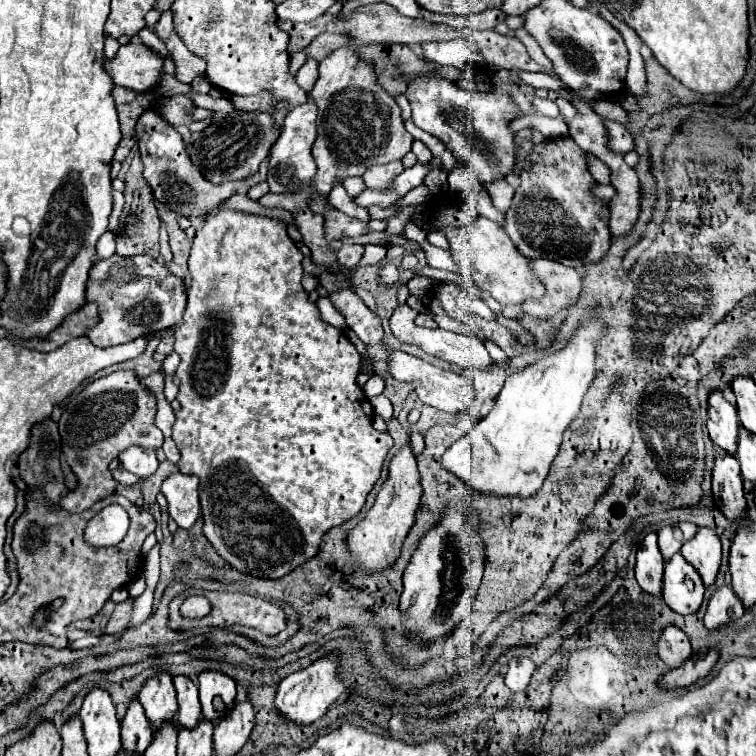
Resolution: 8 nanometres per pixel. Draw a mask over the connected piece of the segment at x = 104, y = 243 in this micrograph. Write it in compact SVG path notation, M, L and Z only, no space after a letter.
M106 231L100 239L98 239L98 259L106 259L106 257L112 257L115 254L115 237L112 235L112 231Z

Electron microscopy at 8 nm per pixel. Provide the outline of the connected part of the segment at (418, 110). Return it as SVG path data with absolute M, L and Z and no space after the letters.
M436 69L428 79L416 79L412 87L408 87L406 97L412 105L414 123L438 137L454 157L464 159L480 183L488 183L508 175L514 165L514 143L508 123L520 115L514 101L498 89L492 91L468 91L460 89L460 85L440 77Z

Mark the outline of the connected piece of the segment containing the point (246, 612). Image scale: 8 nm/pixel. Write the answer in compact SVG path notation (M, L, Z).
M216 591L216 597L208 597L212 609L210 615L200 617L200 619L186 619L182 617L178 607L170 607L170 627L174 629L192 629L192 627L202 627L202 625L218 625L218 627L230 627L230 625L250 625L260 629L266 635L276 635L284 629L286 625L286 613L274 605L268 603L260 597L254 595L246 595L246 593L230 593L230 591Z

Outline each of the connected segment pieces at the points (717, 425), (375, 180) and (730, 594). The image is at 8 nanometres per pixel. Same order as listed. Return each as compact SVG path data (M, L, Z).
M712 389L708 393L708 433L716 447L728 451L730 455L736 453L736 431L738 431L738 413L726 397Z
M392 161L384 165L372 166L362 175L364 183L368 189L376 189L376 191L388 191L392 189L394 179L404 171L400 161Z
M722 585L714 591L714 595L708 601L708 609L704 615L704 625L708 629L718 629L724 625L730 625L732 621L740 619L744 613L744 607L736 599L736 593L732 591L732 585Z

